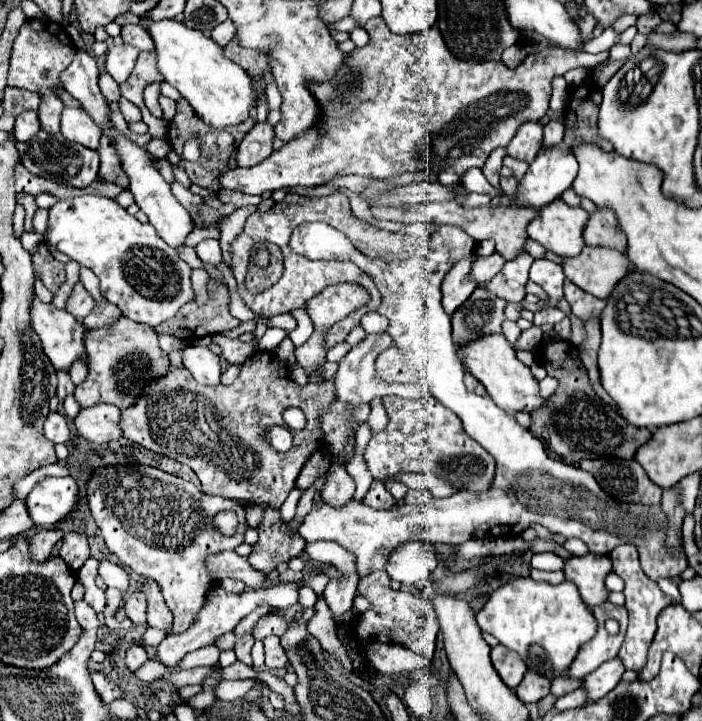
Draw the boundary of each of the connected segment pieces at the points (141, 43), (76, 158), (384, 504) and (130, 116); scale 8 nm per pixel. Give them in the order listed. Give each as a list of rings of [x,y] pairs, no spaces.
[[[123,25],[121,29],[121,37],[127,45],[133,45],[141,51],[151,51],[155,49],[155,43],[151,41],[151,35],[147,33],[147,29],[143,29],[143,25]]]
[[[39,131],[33,139],[25,141],[25,143],[17,143],[17,149],[21,153],[21,161],[23,165],[39,175],[39,177],[47,177],[49,181],[61,183],[61,185],[69,185],[69,187],[87,187],[95,181],[97,173],[99,173],[99,155],[97,151],[91,151],[79,143],[71,143],[67,141],[61,133],[43,133]]]
[[[374,480],[362,503],[374,509],[391,509],[395,499],[387,493],[381,481]]]
[[[119,99],[119,111],[123,113],[123,117],[127,119],[127,123],[133,123],[133,121],[141,121],[141,111],[127,99]]]

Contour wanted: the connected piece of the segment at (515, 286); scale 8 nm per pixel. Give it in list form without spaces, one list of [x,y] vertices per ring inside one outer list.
[[[521,253],[517,259],[507,261],[505,267],[487,283],[481,285],[489,293],[497,293],[497,297],[505,301],[519,303],[525,297],[525,283],[529,275],[529,267],[533,263],[533,257],[529,253]]]

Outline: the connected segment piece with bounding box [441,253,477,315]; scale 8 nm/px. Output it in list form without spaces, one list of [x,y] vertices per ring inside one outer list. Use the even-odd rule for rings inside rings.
[[[471,253],[471,257],[463,257],[463,261],[457,261],[453,265],[453,269],[443,279],[441,291],[443,291],[443,307],[445,307],[447,315],[453,315],[455,309],[465,299],[469,299],[469,295],[477,287],[475,281],[471,281],[471,275],[469,275],[473,261],[475,261],[475,253]]]

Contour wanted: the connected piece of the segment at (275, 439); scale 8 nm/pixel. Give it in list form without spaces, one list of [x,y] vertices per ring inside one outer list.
[[[273,427],[273,429],[267,433],[267,441],[269,441],[277,451],[287,451],[287,449],[291,449],[293,437],[291,437],[289,429],[285,429],[285,427]]]

